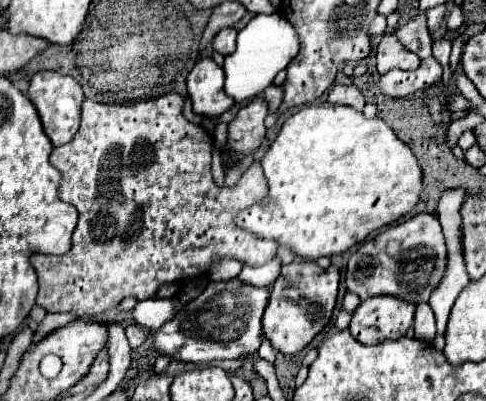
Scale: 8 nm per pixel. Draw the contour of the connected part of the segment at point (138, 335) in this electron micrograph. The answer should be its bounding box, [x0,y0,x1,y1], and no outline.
[127,325,147,349]

